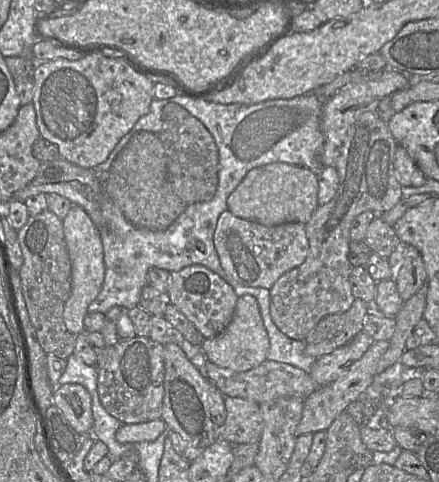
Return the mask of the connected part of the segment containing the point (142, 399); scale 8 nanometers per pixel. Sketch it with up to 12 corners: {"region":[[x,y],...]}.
{"region":[[136,336],[106,345],[105,410],[122,424],[162,418],[164,348]]}

